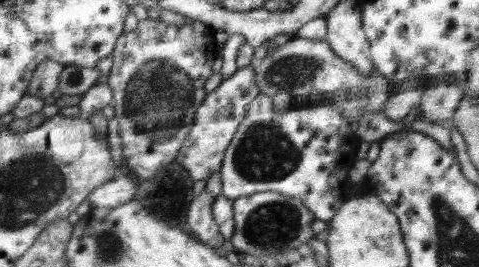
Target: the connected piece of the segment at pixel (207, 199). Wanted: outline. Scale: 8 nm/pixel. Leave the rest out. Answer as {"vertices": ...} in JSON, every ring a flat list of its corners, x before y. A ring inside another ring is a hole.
{"vertices":[[205,189,193,197,187,209,187,225,201,243,222,251,222,244,225,239,219,231,219,226,212,212,212,205,215,200,216,197]]}

